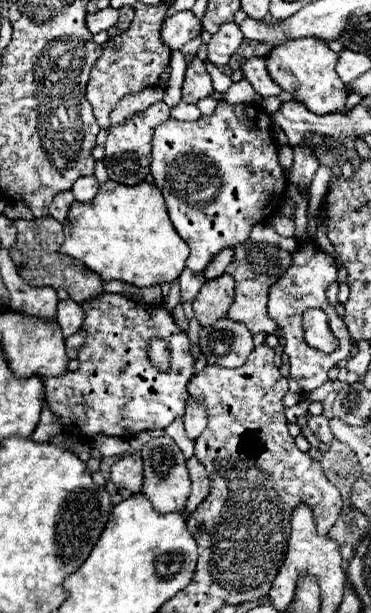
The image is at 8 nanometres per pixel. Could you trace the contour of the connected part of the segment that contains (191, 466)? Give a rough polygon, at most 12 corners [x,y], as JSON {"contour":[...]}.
{"contour":[[197,458],[187,460],[193,482],[187,512],[209,494],[209,478]]}

